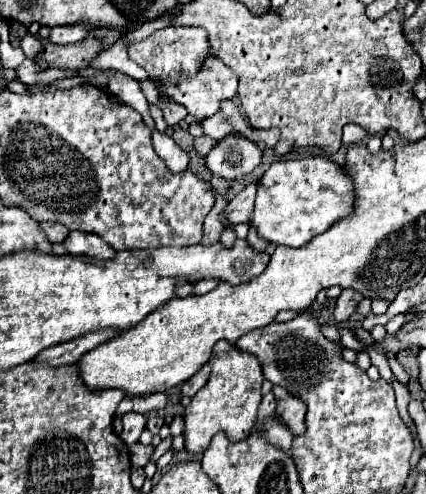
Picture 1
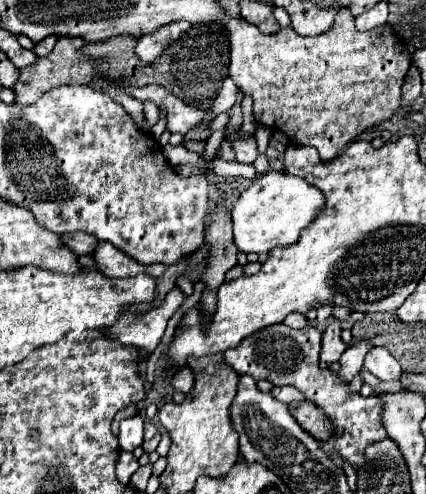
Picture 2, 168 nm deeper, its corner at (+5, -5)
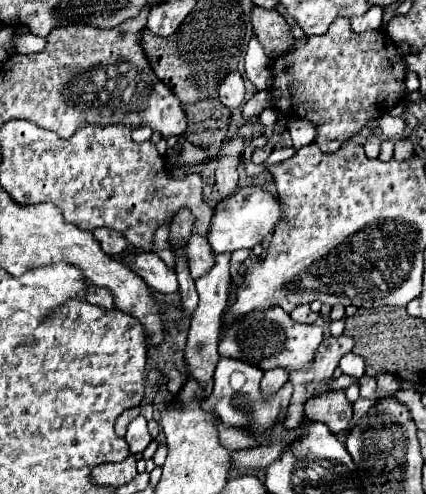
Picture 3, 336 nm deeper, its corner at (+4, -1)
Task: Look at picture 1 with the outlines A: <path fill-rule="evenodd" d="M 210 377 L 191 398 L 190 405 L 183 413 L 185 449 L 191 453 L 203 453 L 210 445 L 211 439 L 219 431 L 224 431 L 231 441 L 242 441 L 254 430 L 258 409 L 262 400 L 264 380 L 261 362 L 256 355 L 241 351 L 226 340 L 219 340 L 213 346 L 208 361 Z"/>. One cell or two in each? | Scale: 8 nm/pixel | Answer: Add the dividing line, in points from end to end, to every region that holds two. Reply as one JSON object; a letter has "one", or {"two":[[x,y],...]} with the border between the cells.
{"A":"one"}

